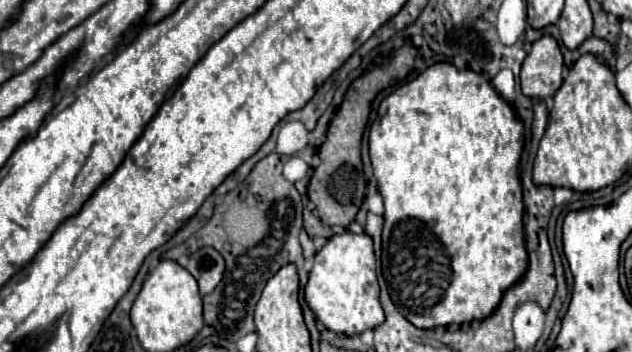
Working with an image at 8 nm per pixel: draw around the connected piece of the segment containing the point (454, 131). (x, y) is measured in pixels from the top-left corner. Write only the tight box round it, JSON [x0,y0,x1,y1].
[369,62,528,328]

